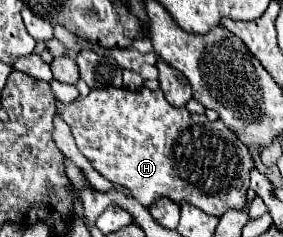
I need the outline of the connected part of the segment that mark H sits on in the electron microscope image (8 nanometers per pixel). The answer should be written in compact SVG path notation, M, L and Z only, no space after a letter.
M102 87L92 89L86 97L74 103L56 103L58 115L70 125L80 153L92 163L92 167L108 181L122 185L130 195L146 209L160 197L168 197L176 205L192 203L210 215L222 215L228 209L244 211L250 171L254 159L248 147L230 131L220 119L208 121L206 115L190 113L188 109L176 109L166 103L160 89L150 91L146 87L130 91L126 87Z

